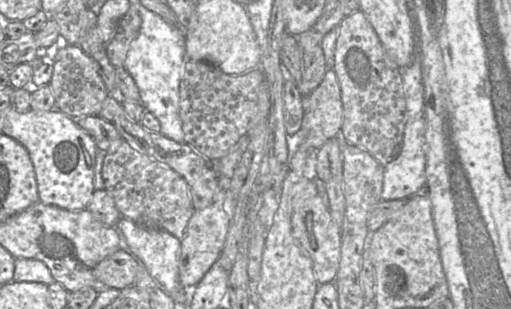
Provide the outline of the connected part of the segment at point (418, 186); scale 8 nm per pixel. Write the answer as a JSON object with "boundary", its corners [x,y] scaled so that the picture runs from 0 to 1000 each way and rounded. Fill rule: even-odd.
{"boundary":[[[824,172],[814,181],[816,210],[798,243],[787,243],[795,327],[787,489],[775,515],[751,540],[746,644],[751,650],[798,644],[828,621],[834,599],[834,398],[830,382],[830,278],[826,265]]]}

